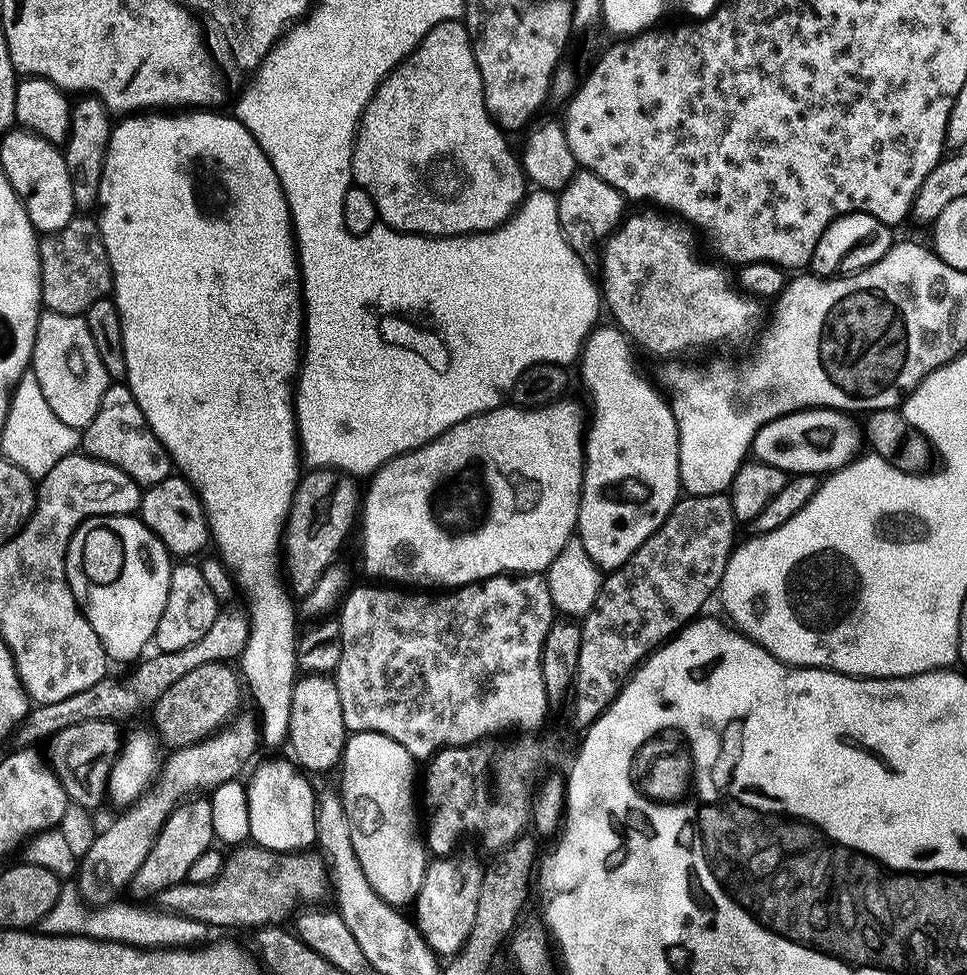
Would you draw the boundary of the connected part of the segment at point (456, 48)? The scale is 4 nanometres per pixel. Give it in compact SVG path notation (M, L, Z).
M451 20L430 30L411 56L385 78L384 85L376 92L356 134L352 178L355 187L373 198L381 221L396 231L393 233L447 240L453 236L493 232L520 211L520 205L530 192L530 181L524 174L521 157L512 153L507 139L504 129L488 112L468 25Z

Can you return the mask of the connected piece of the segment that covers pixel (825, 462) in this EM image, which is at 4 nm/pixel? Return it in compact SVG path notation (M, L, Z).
M830 408L792 412L762 426L752 443L751 455L759 463L774 466L792 478L802 475L827 477L833 472L842 471L861 455L862 428L852 420L855 419L851 415L834 412Z

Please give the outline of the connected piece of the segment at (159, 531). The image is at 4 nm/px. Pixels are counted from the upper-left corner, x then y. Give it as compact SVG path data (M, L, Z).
M171 476L166 481L149 487L142 496L138 511L148 529L178 560L190 560L211 543L210 525L203 504L192 485L181 476Z

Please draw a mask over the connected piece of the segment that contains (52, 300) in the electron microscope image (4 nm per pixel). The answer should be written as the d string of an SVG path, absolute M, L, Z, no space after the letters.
M77 218L53 236L40 240L40 281L43 307L54 314L84 316L100 300L109 299L114 292L112 263L106 254L106 242L99 223L92 218Z

